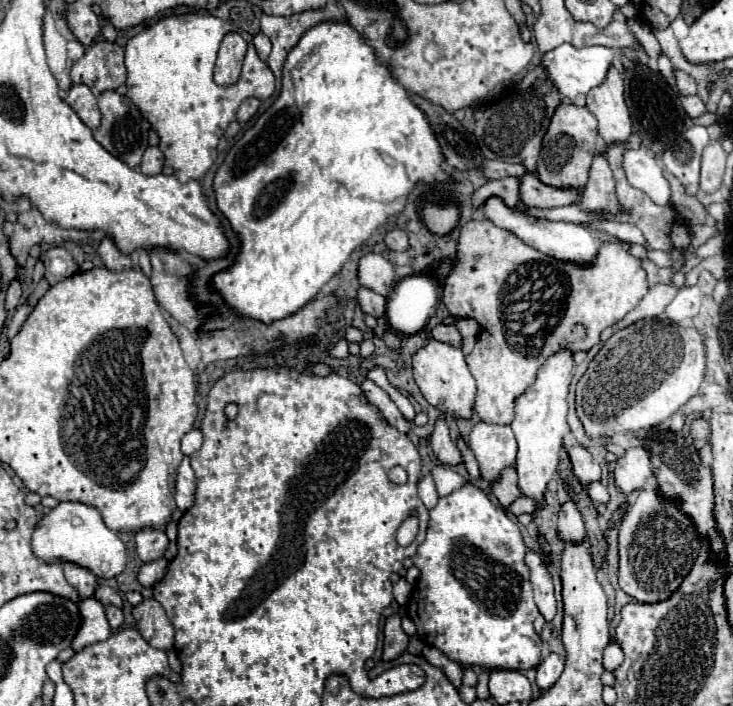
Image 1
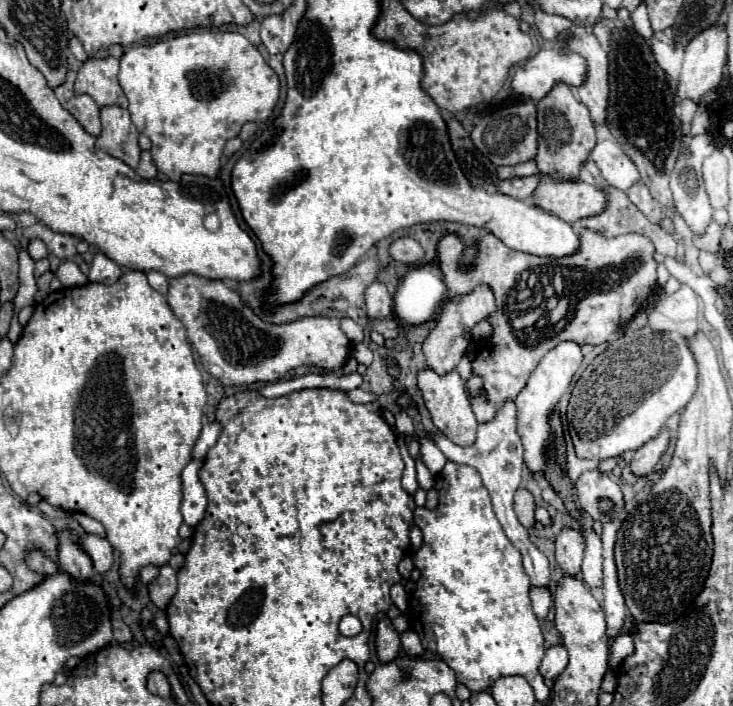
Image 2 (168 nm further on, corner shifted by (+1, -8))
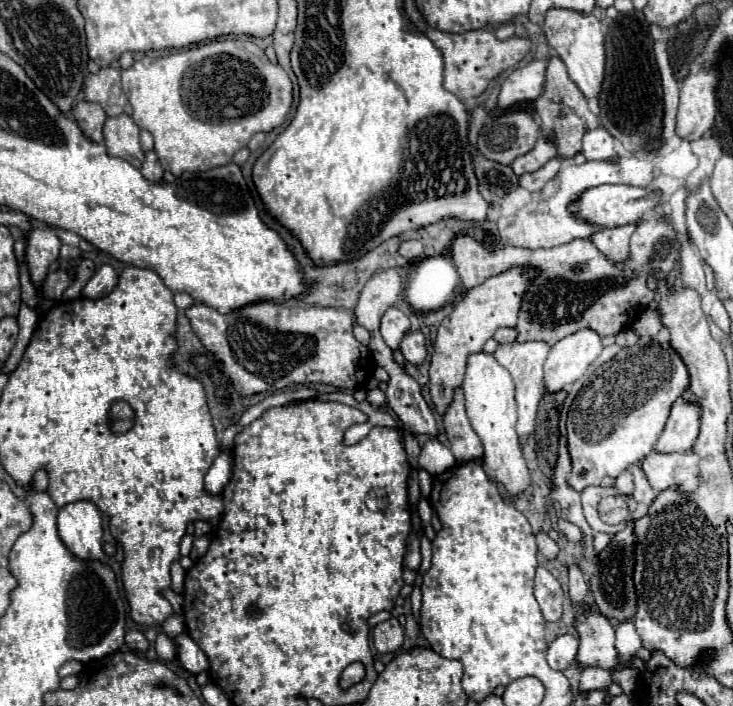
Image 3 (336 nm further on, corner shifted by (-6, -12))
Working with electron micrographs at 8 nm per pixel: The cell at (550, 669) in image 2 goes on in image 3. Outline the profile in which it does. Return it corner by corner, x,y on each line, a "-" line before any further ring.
561,634
557,636
547,650
547,662
553,670
565,670
577,656
579,642
571,634

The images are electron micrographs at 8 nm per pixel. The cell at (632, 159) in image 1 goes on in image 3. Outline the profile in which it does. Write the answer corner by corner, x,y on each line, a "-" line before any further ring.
597,126
595,130
587,130
583,136
583,154
587,160
611,160
617,156
613,150
613,136

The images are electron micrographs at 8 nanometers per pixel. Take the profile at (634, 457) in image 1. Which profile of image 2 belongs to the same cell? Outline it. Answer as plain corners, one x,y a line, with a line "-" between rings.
662,430
656,438
652,438
650,442
646,442
644,446
640,446
630,460
630,470
634,476
646,476
648,472
654,470
654,464
660,460
660,456
666,452
668,444
670,444
672,434
668,430

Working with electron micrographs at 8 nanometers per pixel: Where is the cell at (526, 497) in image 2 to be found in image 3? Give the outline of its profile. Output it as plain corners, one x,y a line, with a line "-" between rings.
539,532
539,534
537,534
537,546
539,546
539,552
541,552
547,560
555,560
557,554
559,554
559,546
557,546
545,532

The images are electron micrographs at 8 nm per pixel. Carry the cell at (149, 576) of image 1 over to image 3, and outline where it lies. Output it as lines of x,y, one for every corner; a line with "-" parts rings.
179,562
171,564
171,590
181,594
183,592
183,580
185,580
185,570
181,568

